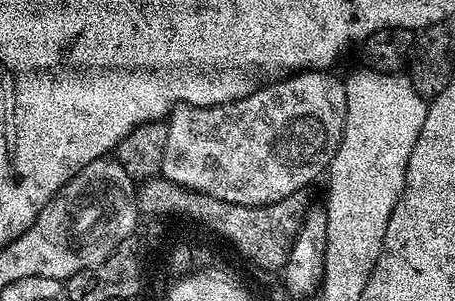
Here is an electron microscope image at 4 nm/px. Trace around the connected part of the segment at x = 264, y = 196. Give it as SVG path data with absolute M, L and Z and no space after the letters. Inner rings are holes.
M306 70L292 76L286 76L276 82L270 82L262 90L251 92L251 96L227 104L219 104L218 106L187 106L182 104L174 106L167 118L167 148L163 152L161 174L167 180L185 186L189 190L197 190L200 194L210 194L231 204L266 206L272 202L278 202L287 196L291 196L296 190L305 190L308 187L308 182L315 181L320 174L322 177L328 171L343 136L346 108L345 82L342 79L337 79L333 72L322 72L320 70Z

